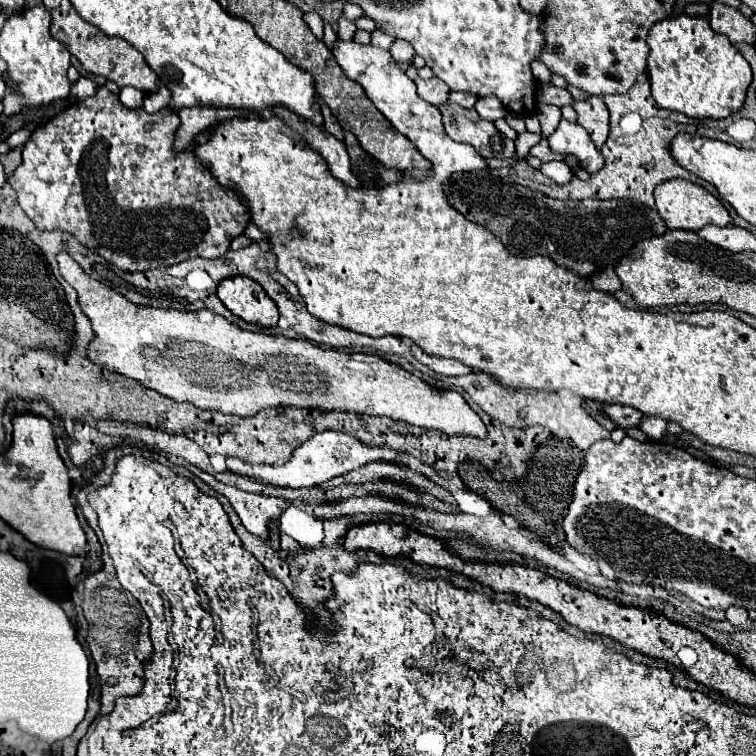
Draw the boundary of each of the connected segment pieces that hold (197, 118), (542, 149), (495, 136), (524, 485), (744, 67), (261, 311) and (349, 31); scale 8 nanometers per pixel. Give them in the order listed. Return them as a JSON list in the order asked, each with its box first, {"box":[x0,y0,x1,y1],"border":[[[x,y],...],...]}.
[{"box":[174,107,260,152],"border":[[[184,107],[178,111],[182,125],[178,128],[174,140],[174,152],[186,149],[198,133],[216,121],[232,119],[232,117],[260,117],[258,111],[248,109],[232,109],[232,107]]]},{"box":[530,139,566,163],"border":[[[542,139],[542,141],[540,141],[536,147],[532,147],[530,155],[534,155],[534,157],[542,159],[544,163],[546,163],[546,161],[552,161],[552,159],[560,159],[560,161],[564,161],[564,159],[566,159],[566,155],[558,155],[558,153],[554,153],[554,151],[550,149],[548,139]]]},{"box":[438,101,514,159],"border":[[[446,101],[438,105],[442,111],[444,131],[458,143],[470,143],[482,157],[508,159],[514,155],[514,143],[504,137],[492,121],[478,119],[476,109],[464,109],[456,103]]]},{"box":[458,441,584,529],"border":[[[558,441],[556,445],[536,447],[532,459],[528,461],[526,473],[512,483],[496,481],[492,473],[478,461],[462,461],[458,465],[458,475],[470,491],[484,497],[500,513],[512,515],[520,523],[520,527],[526,529],[550,527],[550,515],[562,515],[562,517],[566,515],[566,507],[570,505],[572,499],[574,479],[582,465],[582,455],[584,453],[578,451],[572,443]]]},{"box":[646,15,752,119],"border":[[[678,15],[664,21],[658,21],[646,39],[650,53],[648,53],[648,77],[652,85],[652,97],[654,101],[670,111],[684,113],[694,119],[724,119],[732,113],[736,113],[744,105],[746,89],[752,81],[752,71],[742,53],[724,37],[718,35],[706,17],[688,17]]]},{"box":[218,277,278,327],"border":[[[230,277],[218,283],[220,301],[246,323],[274,327],[278,323],[276,303],[266,295],[260,283],[250,277]]]},{"box":[338,17,356,41],"border":[[[340,17],[338,19],[338,37],[350,41],[354,37],[354,33],[356,33],[356,25],[352,21],[348,21],[346,17]]]}]

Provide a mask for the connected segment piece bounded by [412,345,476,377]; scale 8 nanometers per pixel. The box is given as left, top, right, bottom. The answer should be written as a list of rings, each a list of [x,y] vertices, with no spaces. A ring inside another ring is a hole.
[[[412,345],[412,353],[414,353],[414,357],[416,357],[422,365],[430,367],[432,371],[436,371],[436,373],[440,373],[440,375],[454,375],[454,377],[458,377],[458,375],[476,373],[472,367],[466,367],[466,365],[462,365],[462,363],[456,361],[456,359],[430,357],[430,355],[426,355],[418,345]]]

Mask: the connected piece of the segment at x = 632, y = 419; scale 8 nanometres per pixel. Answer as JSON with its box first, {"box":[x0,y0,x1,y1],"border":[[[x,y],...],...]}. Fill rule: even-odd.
{"box":[602,405,642,429],"border":[[[602,405],[602,411],[622,429],[630,429],[630,427],[638,427],[640,419],[642,419],[642,413],[640,411],[634,411],[632,407],[626,407],[626,405]]]}

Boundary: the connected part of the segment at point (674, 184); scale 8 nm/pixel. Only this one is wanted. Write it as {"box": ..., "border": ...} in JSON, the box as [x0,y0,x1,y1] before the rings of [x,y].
{"box":[654,179,730,231],"border":[[[672,179],[666,183],[660,183],[654,191],[656,197],[656,209],[660,213],[660,217],[666,221],[668,229],[684,229],[684,231],[698,231],[706,225],[718,225],[718,227],[726,227],[730,225],[730,215],[726,211],[726,207],[714,197],[710,195],[706,189],[690,183],[690,181],[682,181],[682,179]]]}

